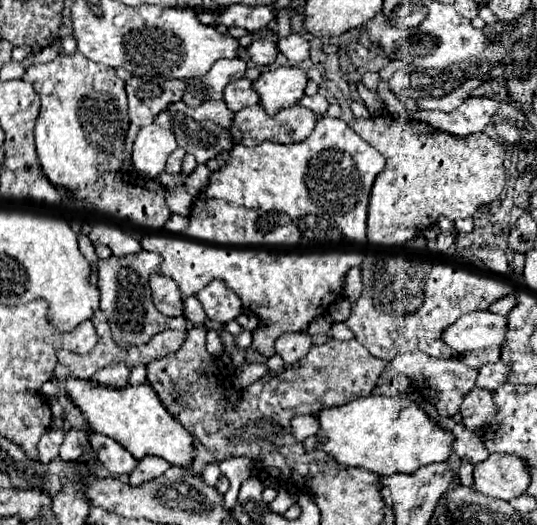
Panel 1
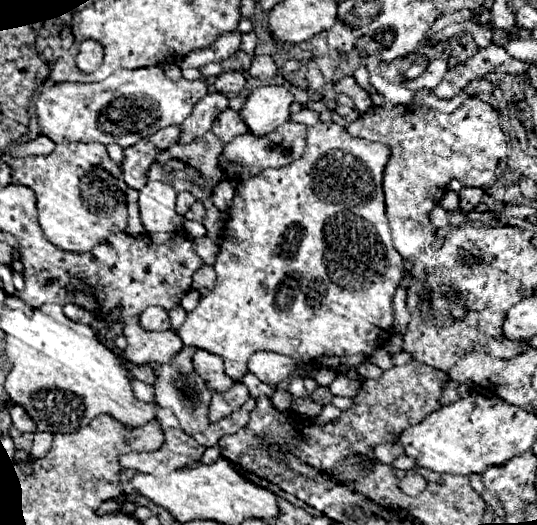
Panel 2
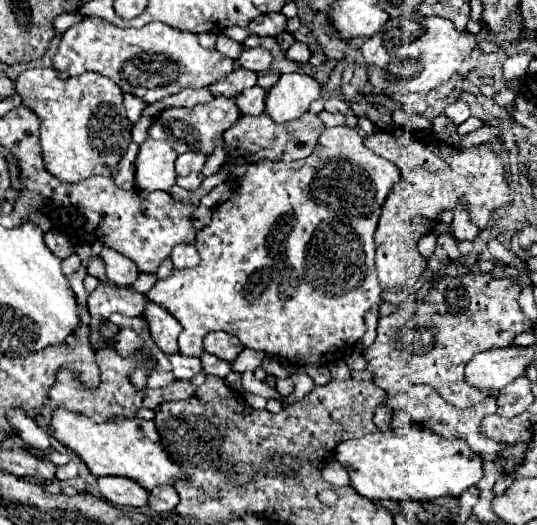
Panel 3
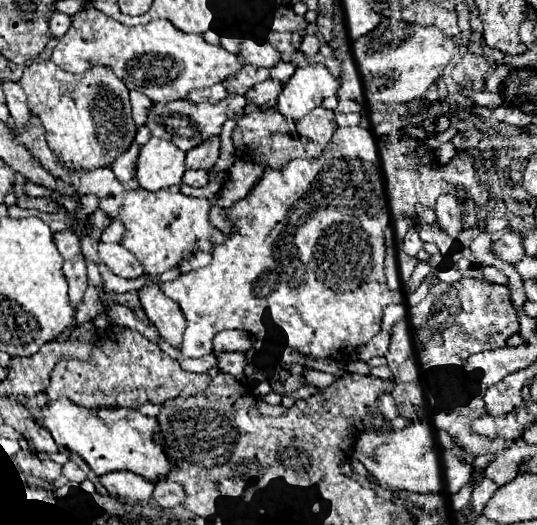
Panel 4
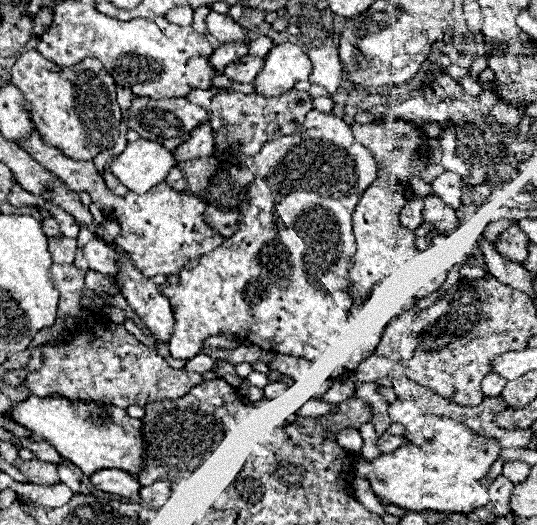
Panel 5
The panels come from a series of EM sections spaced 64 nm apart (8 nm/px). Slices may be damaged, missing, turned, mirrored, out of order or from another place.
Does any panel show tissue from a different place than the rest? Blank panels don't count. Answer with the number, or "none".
none

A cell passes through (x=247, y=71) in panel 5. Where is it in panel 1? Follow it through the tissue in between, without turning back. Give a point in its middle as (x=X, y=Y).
(x=238, y=95)

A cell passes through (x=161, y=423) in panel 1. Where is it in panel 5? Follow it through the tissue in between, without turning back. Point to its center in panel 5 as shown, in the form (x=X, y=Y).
(x=93, y=436)

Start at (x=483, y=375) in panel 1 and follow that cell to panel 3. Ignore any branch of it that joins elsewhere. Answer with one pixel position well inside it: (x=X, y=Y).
(x=512, y=402)

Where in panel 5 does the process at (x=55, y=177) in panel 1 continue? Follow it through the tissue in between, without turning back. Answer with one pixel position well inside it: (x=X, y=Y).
(x=75, y=109)

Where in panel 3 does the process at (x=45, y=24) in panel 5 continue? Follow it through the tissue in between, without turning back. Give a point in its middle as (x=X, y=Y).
(x=62, y=23)

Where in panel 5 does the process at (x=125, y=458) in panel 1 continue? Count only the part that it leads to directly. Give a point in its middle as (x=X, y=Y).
(x=111, y=481)

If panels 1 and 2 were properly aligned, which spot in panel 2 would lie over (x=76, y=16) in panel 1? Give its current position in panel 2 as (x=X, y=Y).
(x=48, y=112)

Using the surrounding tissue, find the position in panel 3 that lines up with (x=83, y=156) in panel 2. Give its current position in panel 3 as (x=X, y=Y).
(x=100, y=97)

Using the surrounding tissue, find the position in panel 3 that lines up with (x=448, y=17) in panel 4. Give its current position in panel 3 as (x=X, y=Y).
(x=458, y=15)

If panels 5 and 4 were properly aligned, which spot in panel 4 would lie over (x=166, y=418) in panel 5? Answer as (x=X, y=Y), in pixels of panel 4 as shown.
(x=177, y=416)

